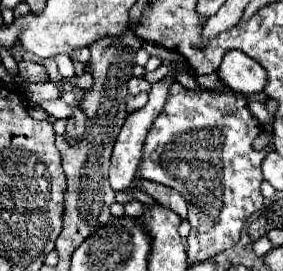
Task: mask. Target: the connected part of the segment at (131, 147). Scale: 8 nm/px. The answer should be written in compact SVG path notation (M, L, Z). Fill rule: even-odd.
M169 74L167 78L163 78L161 82L155 82L153 88L149 90L149 102L145 108L141 108L139 112L133 112L127 116L119 136L117 136L117 142L113 146L113 156L111 156L111 166L109 166L109 182L111 182L111 188L115 192L123 192L129 188L137 168L139 168L139 162L141 162L141 156L143 156L143 144L145 144L145 138L147 138L147 132L151 130L155 118L163 112L163 106L167 102L167 88L173 84L173 74Z

